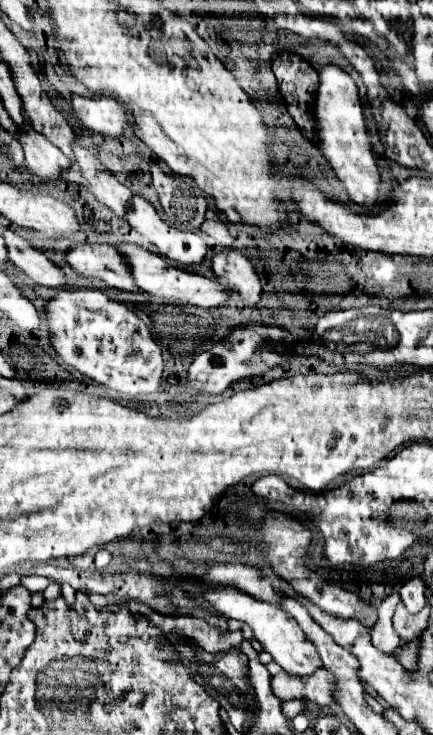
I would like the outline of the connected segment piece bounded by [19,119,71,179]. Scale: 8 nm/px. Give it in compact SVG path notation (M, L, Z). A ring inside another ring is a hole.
M29 119L23 121L23 125L19 127L19 143L23 145L23 151L25 151L25 167L31 173L35 173L39 179L57 179L63 169L69 169L71 161L45 135L33 131Z

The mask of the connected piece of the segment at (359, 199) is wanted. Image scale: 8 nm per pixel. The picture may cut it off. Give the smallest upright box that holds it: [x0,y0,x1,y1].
[317,65,381,209]

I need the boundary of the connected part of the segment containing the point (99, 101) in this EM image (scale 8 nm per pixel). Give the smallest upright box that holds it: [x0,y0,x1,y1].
[72,95,129,138]

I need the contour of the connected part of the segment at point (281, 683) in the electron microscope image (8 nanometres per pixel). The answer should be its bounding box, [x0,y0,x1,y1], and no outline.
[271,669,335,707]

